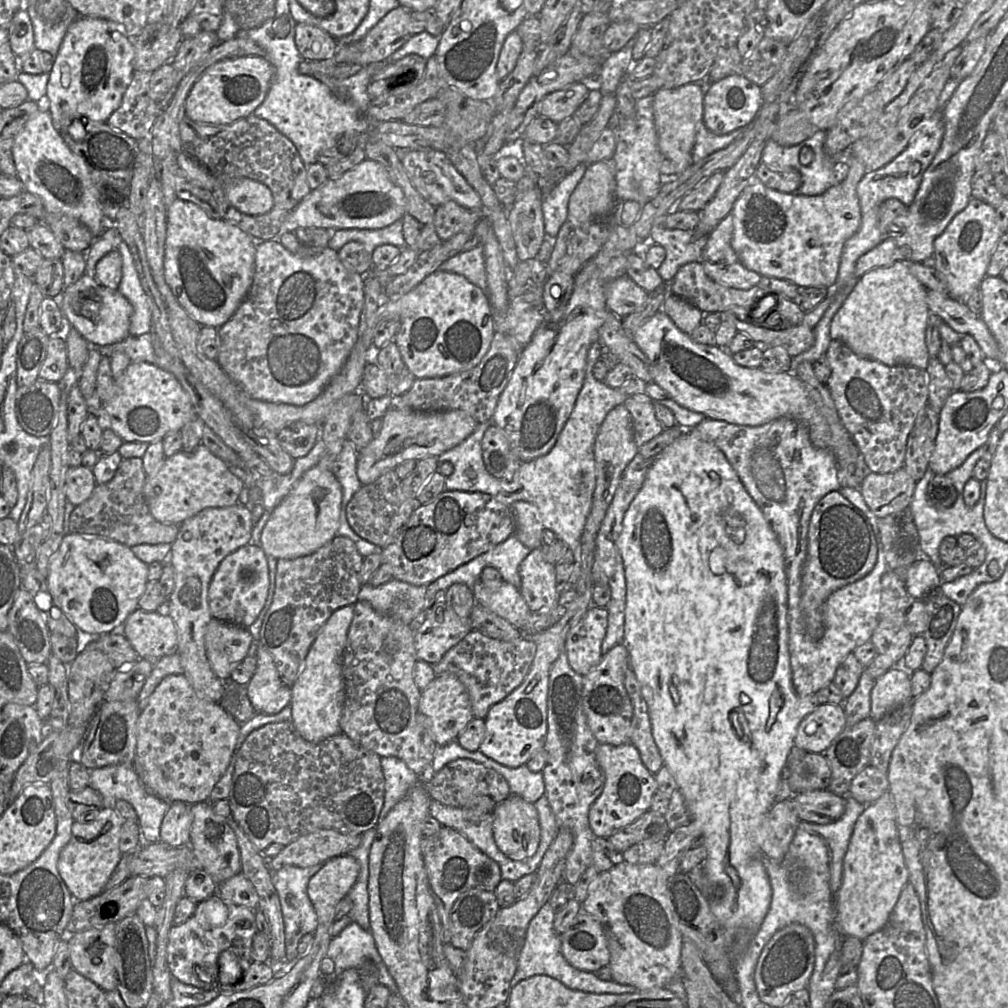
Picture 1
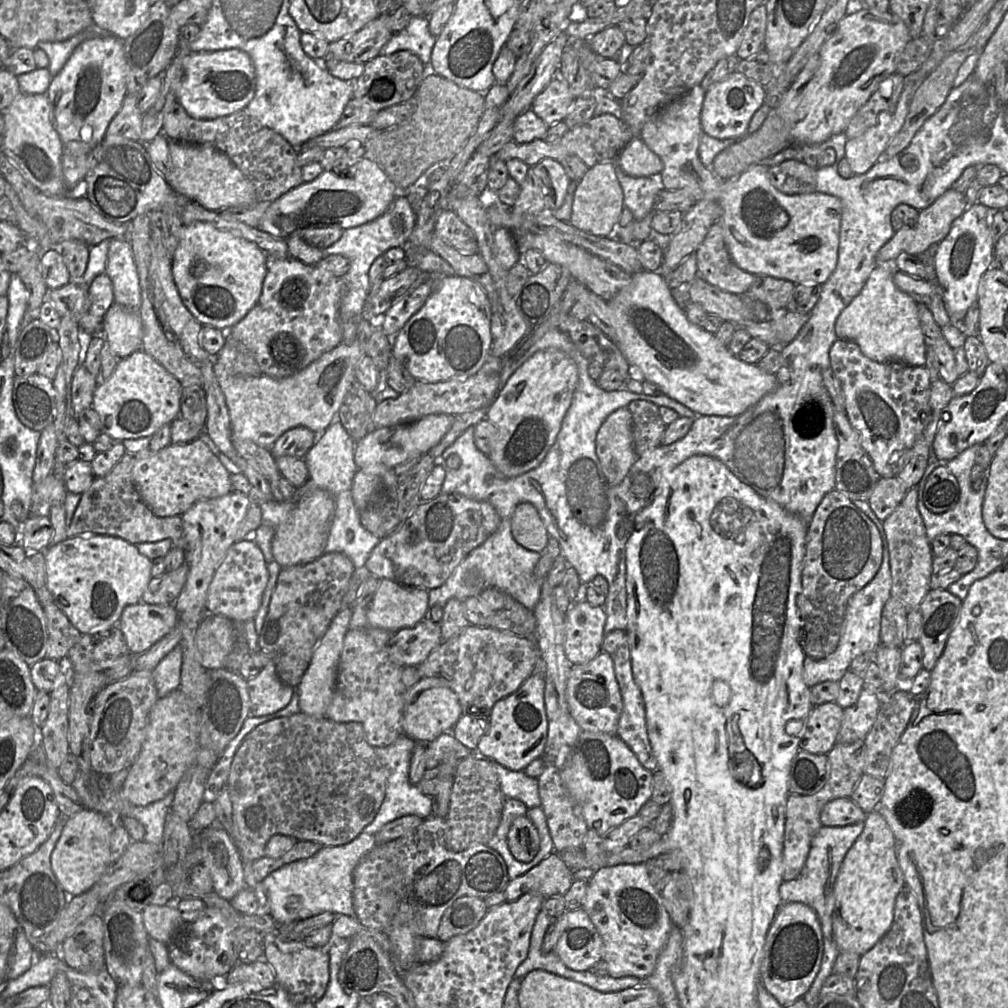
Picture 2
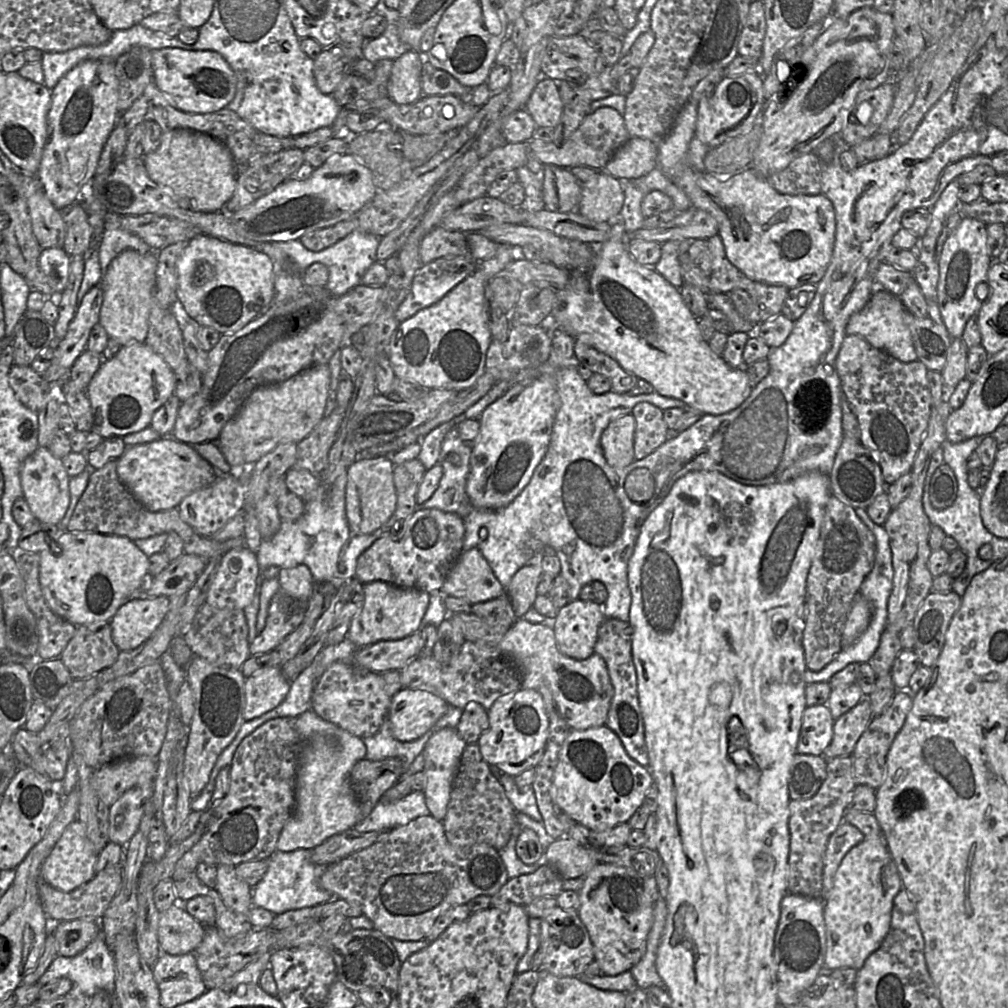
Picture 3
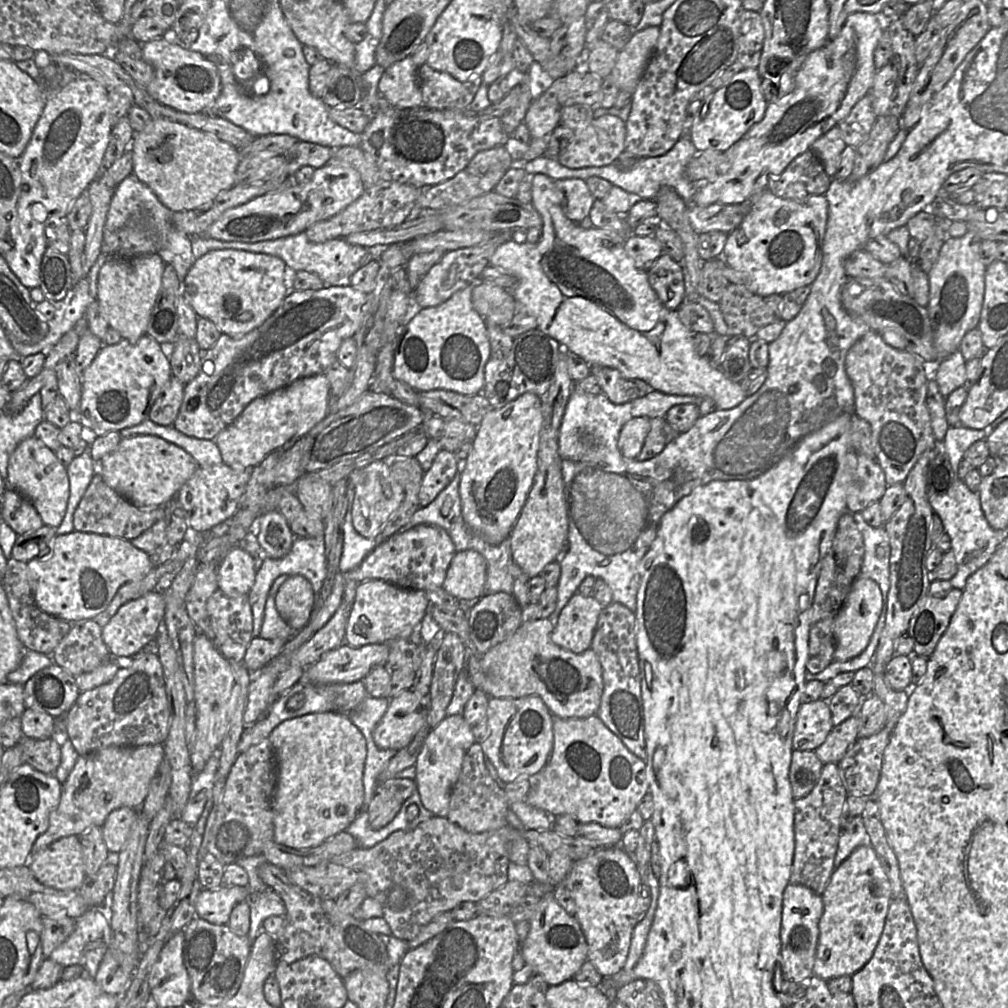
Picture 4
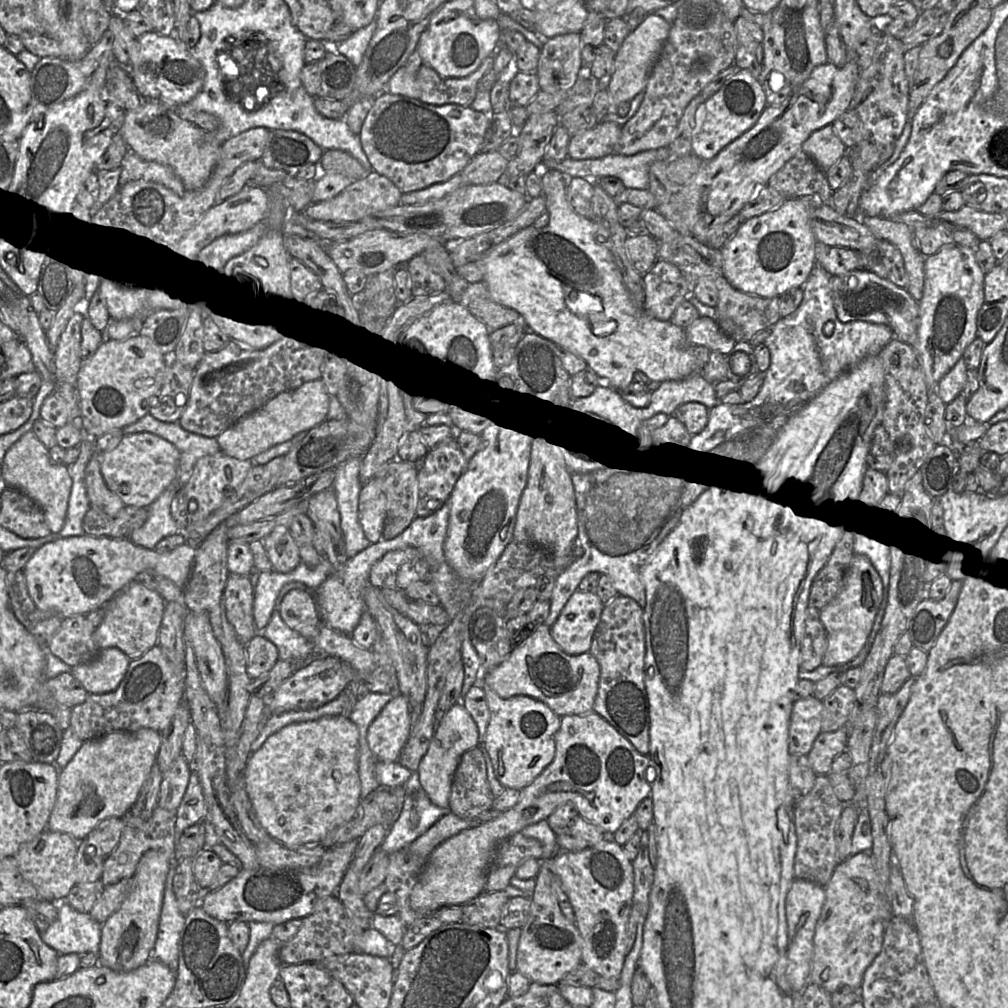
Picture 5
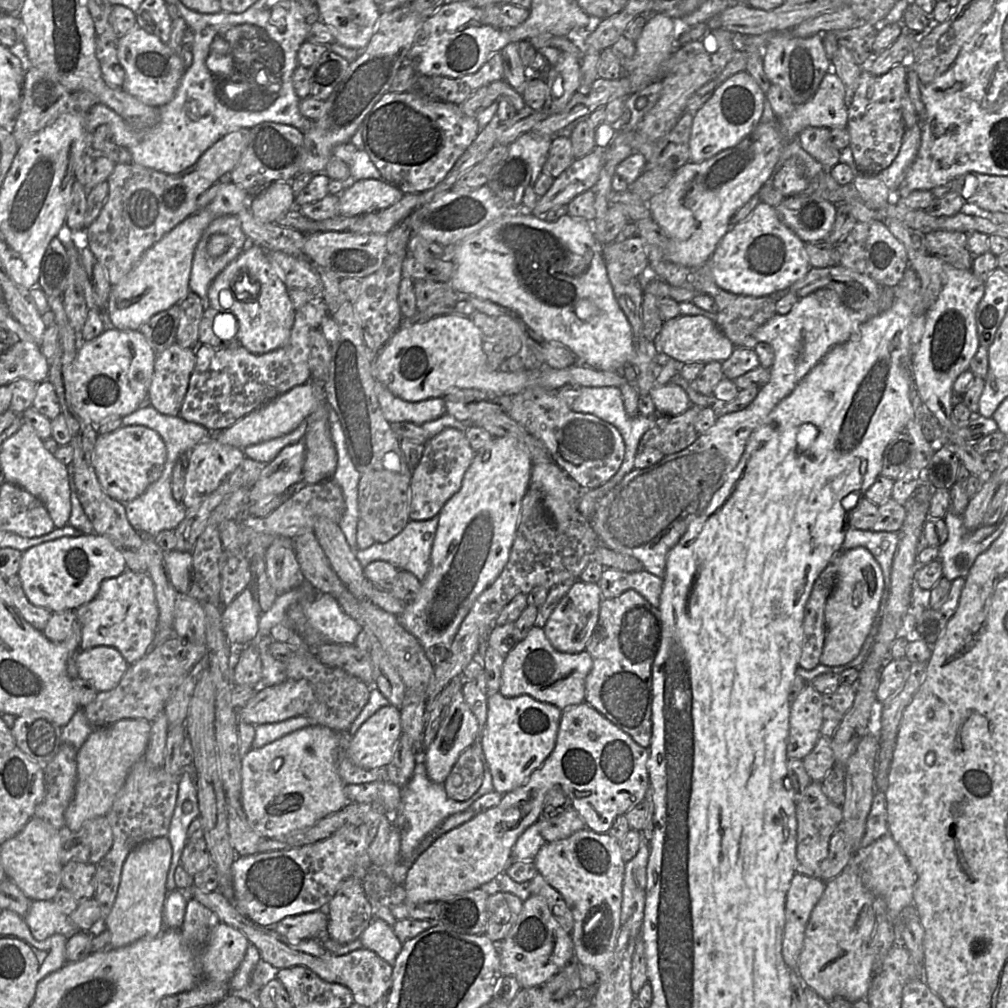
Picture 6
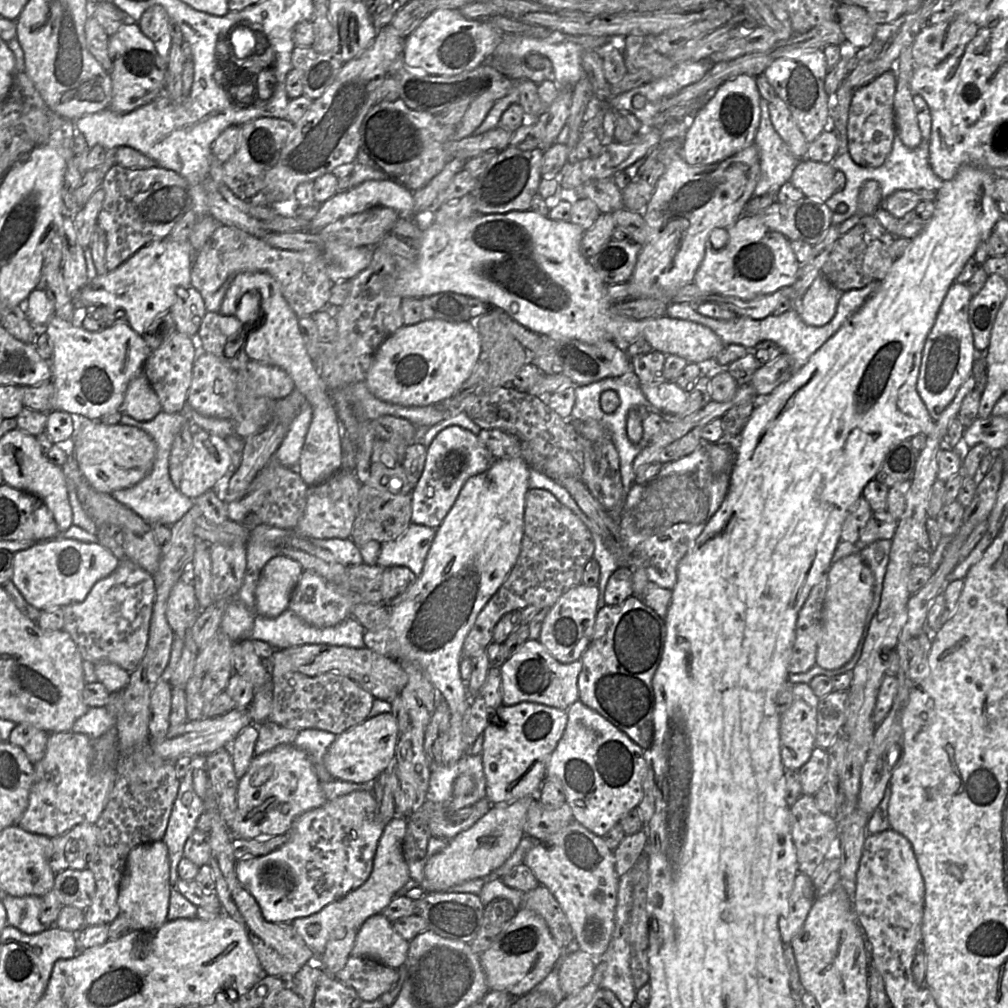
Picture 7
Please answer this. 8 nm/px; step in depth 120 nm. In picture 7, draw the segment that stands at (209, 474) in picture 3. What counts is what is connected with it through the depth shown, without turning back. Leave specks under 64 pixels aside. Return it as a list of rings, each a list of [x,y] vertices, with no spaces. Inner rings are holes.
[[[71,414],[72,453],[82,476],[98,492],[111,494],[136,485],[152,470],[156,443],[144,430],[123,424],[106,425],[78,414]]]

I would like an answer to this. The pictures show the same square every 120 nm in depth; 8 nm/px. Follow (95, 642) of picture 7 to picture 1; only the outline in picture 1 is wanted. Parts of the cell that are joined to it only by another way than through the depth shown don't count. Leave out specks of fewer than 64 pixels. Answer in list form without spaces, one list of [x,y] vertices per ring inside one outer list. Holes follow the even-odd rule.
[[[136,608],[124,622],[124,636],[141,659],[157,661],[177,652],[175,624],[161,608],[155,612]]]

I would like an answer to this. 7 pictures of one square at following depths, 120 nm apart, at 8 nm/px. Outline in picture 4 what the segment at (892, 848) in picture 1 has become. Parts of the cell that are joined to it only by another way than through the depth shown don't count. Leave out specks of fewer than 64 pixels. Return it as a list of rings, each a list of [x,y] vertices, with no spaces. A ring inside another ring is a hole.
[[[871,845],[857,847],[834,870],[821,895],[823,914],[819,920],[819,938],[813,975],[825,981],[852,976],[872,958],[882,935],[892,890],[882,864]]]

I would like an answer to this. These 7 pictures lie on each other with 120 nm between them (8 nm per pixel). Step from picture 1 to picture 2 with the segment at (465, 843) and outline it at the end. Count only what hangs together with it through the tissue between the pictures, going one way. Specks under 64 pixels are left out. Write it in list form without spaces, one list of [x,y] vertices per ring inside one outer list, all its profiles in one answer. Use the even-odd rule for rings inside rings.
[[[430,815],[405,836],[376,844],[357,864],[353,871],[353,909],[355,918],[364,929],[384,932],[391,925],[399,907],[414,911],[419,924],[419,936],[436,938],[441,918],[454,901],[465,896],[481,899],[503,891],[510,881],[503,858],[483,844],[472,844],[461,852],[452,852],[446,847],[446,833],[449,827],[446,819]]]

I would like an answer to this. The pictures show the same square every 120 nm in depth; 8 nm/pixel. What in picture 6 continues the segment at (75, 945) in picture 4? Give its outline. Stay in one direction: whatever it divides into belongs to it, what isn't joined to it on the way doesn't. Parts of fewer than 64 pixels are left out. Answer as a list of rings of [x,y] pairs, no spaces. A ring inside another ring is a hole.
[[[53,899],[32,901],[24,920],[37,941],[44,941],[54,934],[61,934],[70,939],[80,932],[69,917],[62,913]]]

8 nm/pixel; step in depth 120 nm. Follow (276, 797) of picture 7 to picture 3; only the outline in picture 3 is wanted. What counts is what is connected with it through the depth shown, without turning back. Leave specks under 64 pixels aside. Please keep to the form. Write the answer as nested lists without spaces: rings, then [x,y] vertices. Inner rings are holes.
[[[309,710],[295,718],[301,737],[295,785],[295,807],[282,829],[276,851],[314,849],[333,835],[352,829],[361,821],[361,813],[350,783],[353,766],[366,758],[363,739]]]

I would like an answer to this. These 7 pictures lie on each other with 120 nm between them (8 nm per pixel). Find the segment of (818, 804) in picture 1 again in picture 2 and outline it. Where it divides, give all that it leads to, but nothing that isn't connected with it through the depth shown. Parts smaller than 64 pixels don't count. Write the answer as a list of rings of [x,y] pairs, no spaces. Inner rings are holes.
[[[850,797],[832,800],[824,805],[820,813],[822,826],[846,826],[864,822],[865,813]]]

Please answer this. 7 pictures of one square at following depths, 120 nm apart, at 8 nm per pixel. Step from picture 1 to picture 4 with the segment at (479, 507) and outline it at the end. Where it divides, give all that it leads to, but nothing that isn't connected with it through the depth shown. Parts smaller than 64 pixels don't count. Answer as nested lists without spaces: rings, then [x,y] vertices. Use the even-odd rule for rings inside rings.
[[[421,524],[380,540],[360,565],[353,570],[352,578],[358,583],[378,579],[404,589],[426,591],[442,587],[455,554],[454,543],[442,527]]]

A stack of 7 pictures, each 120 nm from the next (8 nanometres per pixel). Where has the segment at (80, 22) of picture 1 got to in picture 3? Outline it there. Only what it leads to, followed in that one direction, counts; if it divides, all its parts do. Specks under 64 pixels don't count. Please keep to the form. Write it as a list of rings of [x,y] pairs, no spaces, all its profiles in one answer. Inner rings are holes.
[[[86,60],[71,69],[51,92],[51,106],[47,116],[48,139],[36,174],[46,197],[58,210],[83,202],[82,188],[95,176],[102,149],[120,115],[118,110],[118,79],[115,63],[101,60]]]

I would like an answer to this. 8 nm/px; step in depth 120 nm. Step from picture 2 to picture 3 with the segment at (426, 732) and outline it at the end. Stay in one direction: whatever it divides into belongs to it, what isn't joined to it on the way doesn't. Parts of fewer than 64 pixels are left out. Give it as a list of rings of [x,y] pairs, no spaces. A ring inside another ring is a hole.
[[[402,688],[390,704],[388,721],[392,735],[401,742],[412,742],[434,728],[445,714],[448,703],[419,688]]]

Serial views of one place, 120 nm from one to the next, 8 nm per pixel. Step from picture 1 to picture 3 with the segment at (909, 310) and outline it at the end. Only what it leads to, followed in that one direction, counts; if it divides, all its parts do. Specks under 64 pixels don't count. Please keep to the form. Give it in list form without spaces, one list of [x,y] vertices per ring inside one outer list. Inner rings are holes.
[[[878,287],[867,304],[852,314],[846,324],[846,335],[859,335],[871,346],[886,352],[901,362],[918,360],[911,333],[903,321],[903,309],[906,309],[899,297]]]

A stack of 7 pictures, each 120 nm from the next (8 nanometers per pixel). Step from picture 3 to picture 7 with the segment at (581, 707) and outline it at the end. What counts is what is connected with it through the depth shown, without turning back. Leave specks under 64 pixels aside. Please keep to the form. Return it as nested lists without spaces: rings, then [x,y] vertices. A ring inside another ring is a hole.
[[[528,639],[500,667],[503,704],[534,702],[567,710],[571,704],[579,700],[578,676],[581,669],[580,659],[568,664],[560,663],[539,640]]]

